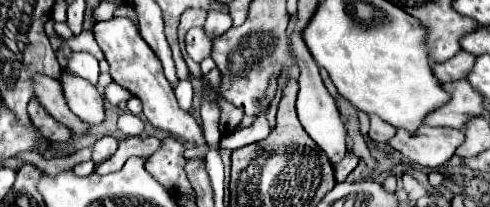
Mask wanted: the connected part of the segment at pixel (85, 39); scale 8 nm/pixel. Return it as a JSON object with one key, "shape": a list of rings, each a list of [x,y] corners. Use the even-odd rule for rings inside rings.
{"shape":[[[81,32],[79,36],[73,36],[73,38],[65,40],[65,42],[69,44],[69,48],[73,52],[87,52],[87,54],[93,54],[97,60],[103,60],[103,52],[97,46],[97,42],[95,42],[91,32]]]}

